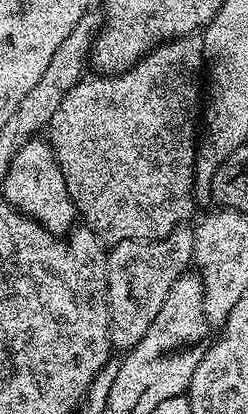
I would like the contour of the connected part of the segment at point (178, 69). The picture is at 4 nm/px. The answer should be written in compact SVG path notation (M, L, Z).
M181 36L152 48L126 72L97 74L94 80L81 79L63 102L59 102L59 110L55 110L47 129L47 139L63 170L67 194L71 194L71 202L75 202L78 217L102 244L112 246L124 240L158 240L194 219L193 175L199 143L204 68L201 36Z

